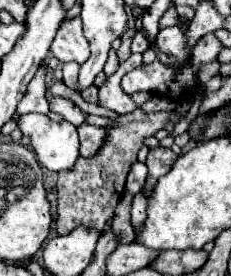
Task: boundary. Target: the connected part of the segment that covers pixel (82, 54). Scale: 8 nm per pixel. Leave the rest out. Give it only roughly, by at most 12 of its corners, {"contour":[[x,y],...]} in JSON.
{"contour":[[81,16],[65,20],[51,44],[59,62],[83,64],[89,42]]}

